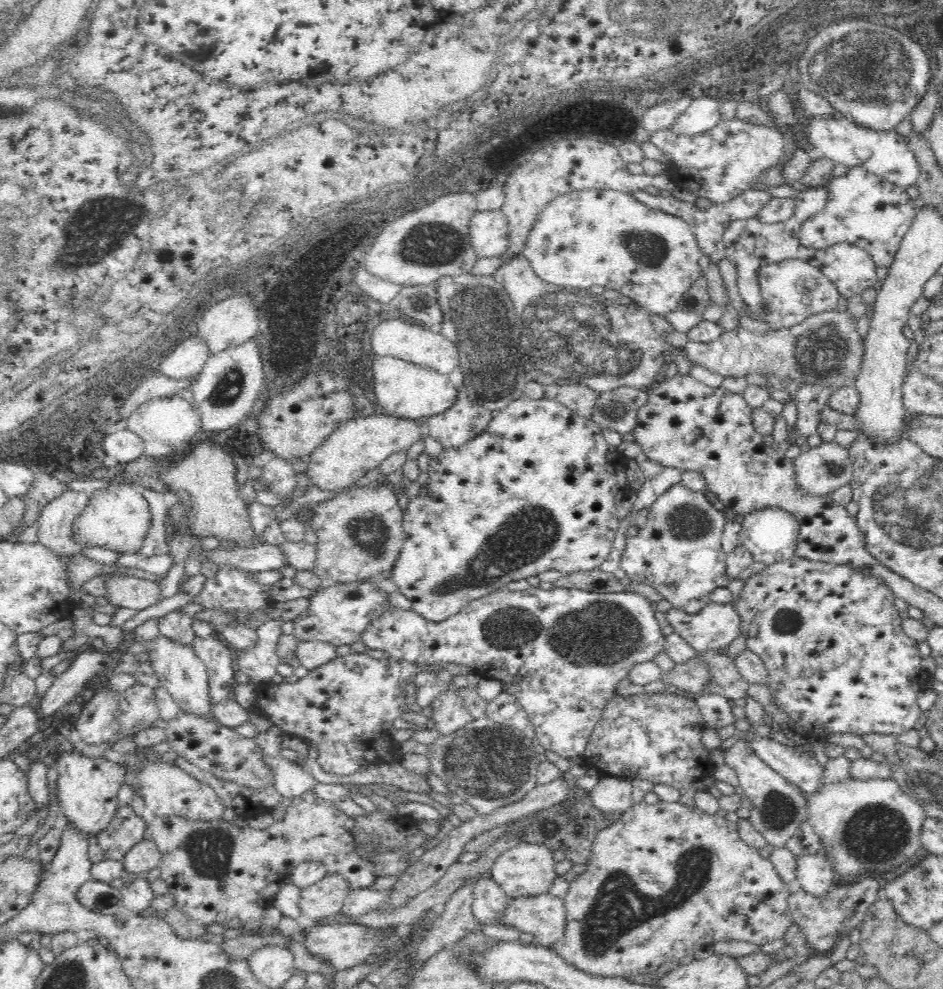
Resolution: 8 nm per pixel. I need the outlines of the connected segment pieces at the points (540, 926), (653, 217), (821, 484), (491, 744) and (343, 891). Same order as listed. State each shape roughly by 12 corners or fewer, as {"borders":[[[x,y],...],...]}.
{"borders":[[[508,898],[496,923],[554,947],[566,932],[564,899]],[[570,192],[522,255],[552,285],[658,315],[703,276],[684,220]],[[834,441],[792,461],[799,489],[831,494],[853,478],[848,449]],[[474,719],[426,756],[452,793],[490,815],[538,785],[521,732]],[[327,873],[301,888],[300,914],[313,921],[342,913],[350,885]]]}

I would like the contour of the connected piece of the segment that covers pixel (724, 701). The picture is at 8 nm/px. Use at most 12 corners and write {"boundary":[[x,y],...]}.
{"boundary":[[707,694],[695,702],[706,729],[736,722],[726,696]]}

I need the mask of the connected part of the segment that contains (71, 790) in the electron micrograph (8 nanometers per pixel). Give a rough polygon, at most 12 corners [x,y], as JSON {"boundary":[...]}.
{"boundary":[[79,746],[58,756],[57,790],[85,836],[110,827],[127,768]]}

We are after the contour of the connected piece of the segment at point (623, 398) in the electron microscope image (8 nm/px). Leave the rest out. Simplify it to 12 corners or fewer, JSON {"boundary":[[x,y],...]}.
{"boundary":[[620,386],[602,392],[590,419],[628,434],[649,390]]}

